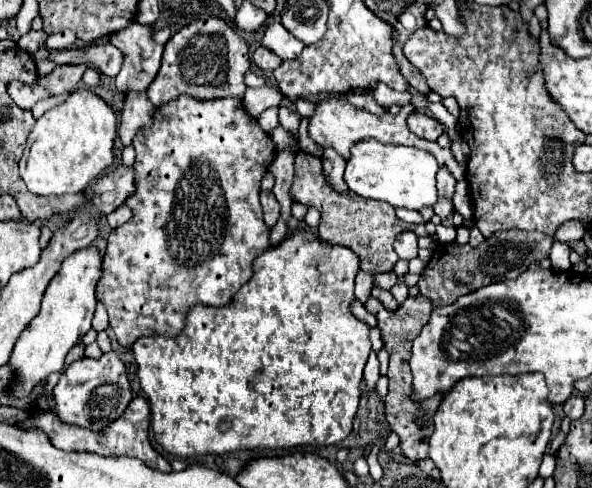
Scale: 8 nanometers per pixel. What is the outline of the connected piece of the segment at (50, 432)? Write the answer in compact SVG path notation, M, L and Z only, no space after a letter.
M136 397L130 401L130 405L126 407L124 415L118 417L118 421L114 421L112 425L104 427L102 431L90 431L90 429L82 429L76 425L66 425L64 421L60 421L56 415L48 413L40 413L38 417L32 415L26 421L16 423L18 429L40 429L48 435L50 443L54 443L56 449L62 451L88 451L88 453L98 453L102 457L110 457L110 455L126 455L126 457L136 457L140 461L144 461L148 467L152 469L160 469L160 471L172 471L170 463L160 457L158 451L154 451L154 447L148 441L148 425L150 425L150 407L148 401L144 397Z

